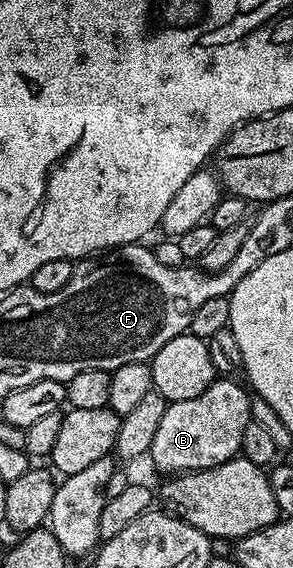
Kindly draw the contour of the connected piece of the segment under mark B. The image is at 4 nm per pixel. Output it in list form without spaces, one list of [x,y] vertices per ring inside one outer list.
[[[222,377],[199,392],[199,396],[166,405],[163,420],[159,420],[159,429],[155,432],[155,440],[151,440],[147,455],[148,461],[153,461],[154,468],[162,470],[162,475],[215,468],[240,455],[243,428],[247,428],[250,421],[251,394],[244,385],[241,387],[233,381],[237,380]]]

